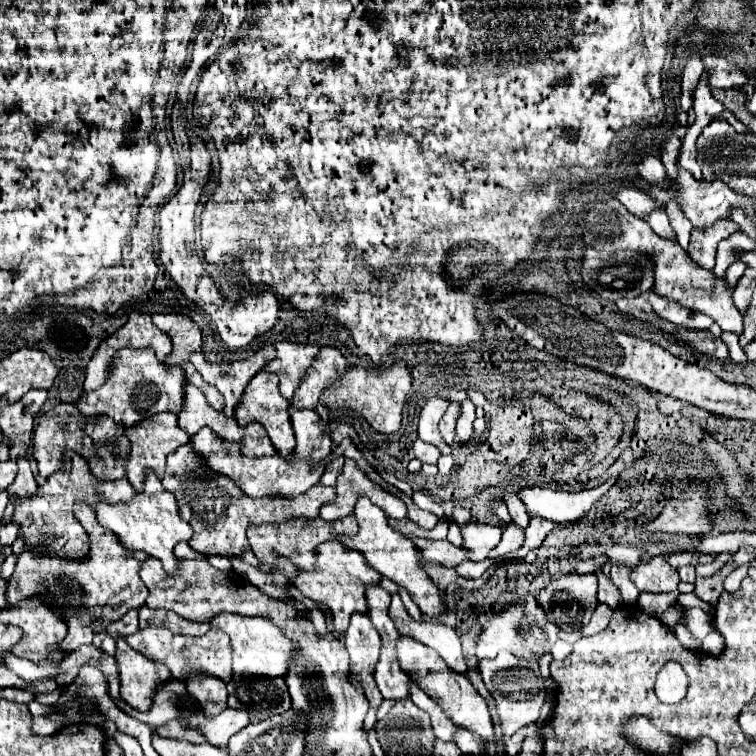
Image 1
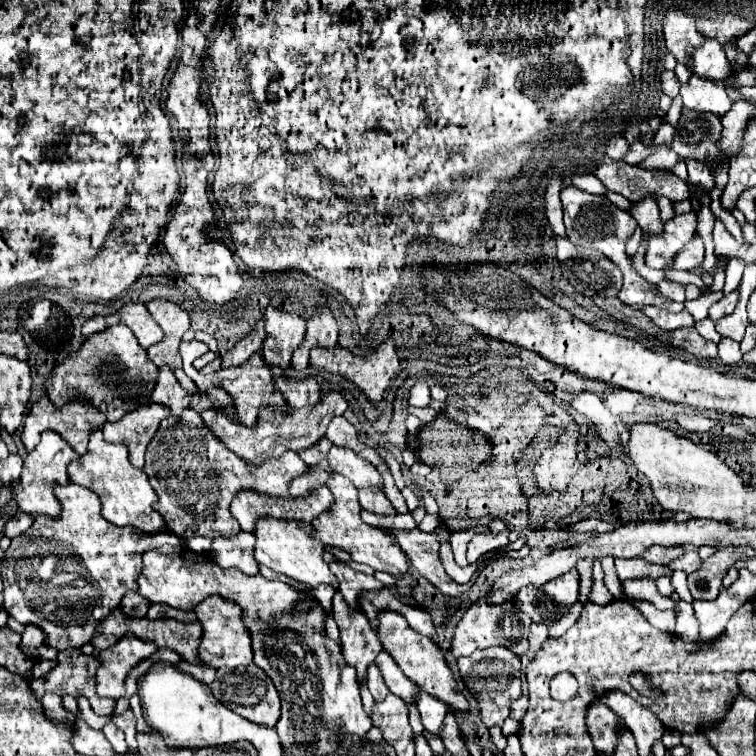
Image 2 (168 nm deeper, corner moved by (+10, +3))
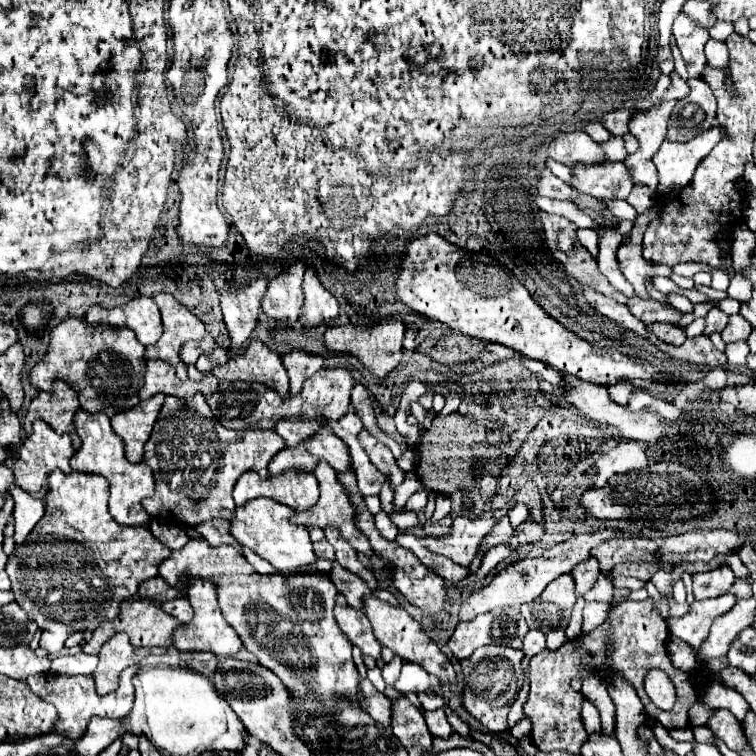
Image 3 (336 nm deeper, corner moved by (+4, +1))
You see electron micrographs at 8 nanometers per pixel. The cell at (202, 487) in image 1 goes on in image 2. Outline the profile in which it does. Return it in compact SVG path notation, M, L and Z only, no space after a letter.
M189 411L183 419L173 421L173 417L169 417L161 423L161 429L149 443L149 449L145 455L145 467L143 467L143 471L149 477L151 487L159 493L157 511L163 515L165 527L169 529L169 533L183 537L183 539L187 539L191 535L201 535L201 537L209 537L209 539L237 535L239 525L237 525L237 519L231 515L229 507L239 491L255 491L255 493L271 495L271 497L291 497L291 493L289 493L291 481L295 477L307 475L309 469L311 467L305 461L301 461L297 453L283 453L281 459L267 461L265 465L249 465L249 463L241 461L237 455L233 455L225 445L221 445L221 441L217 441L209 433L209 429L201 421L197 411Z

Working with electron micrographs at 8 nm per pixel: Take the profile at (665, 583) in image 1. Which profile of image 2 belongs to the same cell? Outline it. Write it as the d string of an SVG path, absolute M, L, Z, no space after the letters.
M617 559L615 569L617 569L617 575L619 575L621 581L633 581L633 579L653 579L653 581L657 581L659 577L669 577L671 575L669 567L653 565L645 559L637 559L637 561Z

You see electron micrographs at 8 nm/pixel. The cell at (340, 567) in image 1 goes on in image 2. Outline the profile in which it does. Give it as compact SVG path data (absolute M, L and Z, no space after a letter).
M261 519L255 529L255 559L259 565L265 565L273 569L275 573L283 573L299 583L305 583L307 587L319 587L321 583L329 583L339 591L337 577L331 573L329 563L325 563L323 553L327 553L327 547L313 535L315 529L301 521L277 521L277 519Z

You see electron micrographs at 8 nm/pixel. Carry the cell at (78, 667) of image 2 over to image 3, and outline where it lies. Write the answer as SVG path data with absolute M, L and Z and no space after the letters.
M135 664L123 670L119 677L119 687L110 693L110 695L105 696L99 696L95 693L93 677L85 677L85 675L77 675L77 677L57 675L57 673L35 675L35 677L29 679L29 687L33 689L35 695L39 695L47 703L55 705L59 719L57 719L57 723L53 727L53 733L63 735L63 737L69 737L69 739L77 739L85 731L89 719L95 717L95 715L97 717L111 717L111 719L119 719L119 717L127 715L127 711L132 708L134 702L132 679L140 668L141 666L139 664Z

